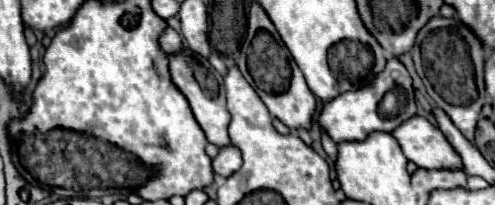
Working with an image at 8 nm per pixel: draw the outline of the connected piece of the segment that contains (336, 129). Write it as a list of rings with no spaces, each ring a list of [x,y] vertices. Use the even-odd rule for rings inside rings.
[[[388,58],[386,68],[370,84],[366,84],[366,86],[362,86],[358,90],[344,92],[344,94],[336,96],[334,100],[330,100],[322,108],[322,112],[320,112],[320,126],[328,130],[328,134],[332,136],[334,142],[342,142],[342,140],[364,140],[368,136],[368,132],[374,132],[374,130],[392,132],[398,124],[402,124],[404,120],[408,120],[414,114],[416,114],[416,98],[414,98],[412,78],[410,78],[406,66],[398,58]],[[394,86],[398,86],[398,108],[396,108],[396,114],[382,116],[380,114],[380,100]]]

